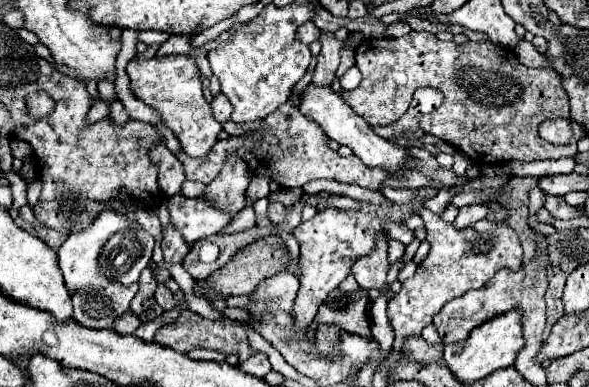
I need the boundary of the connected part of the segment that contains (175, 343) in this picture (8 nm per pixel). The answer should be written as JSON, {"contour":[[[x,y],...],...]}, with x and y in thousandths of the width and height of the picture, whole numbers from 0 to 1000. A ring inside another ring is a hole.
{"contour":[[[272,734],[261,755],[261,770],[265,780],[275,791],[275,796],[302,796],[306,811],[295,832],[275,842],[268,858],[265,858],[265,873],[261,884],[268,889],[278,889],[278,894],[289,894],[292,904],[299,910],[323,910],[329,899],[357,899],[357,904],[370,904],[370,910],[380,910],[380,915],[401,915],[407,925],[407,935],[421,930],[428,915],[435,915],[435,904],[424,899],[421,889],[421,868],[418,868],[418,853],[411,842],[411,832],[404,827],[390,827],[390,822],[370,822],[370,827],[357,827],[357,822],[346,822],[333,806],[326,806],[319,791],[302,791],[295,780],[295,765],[292,755]]]}

